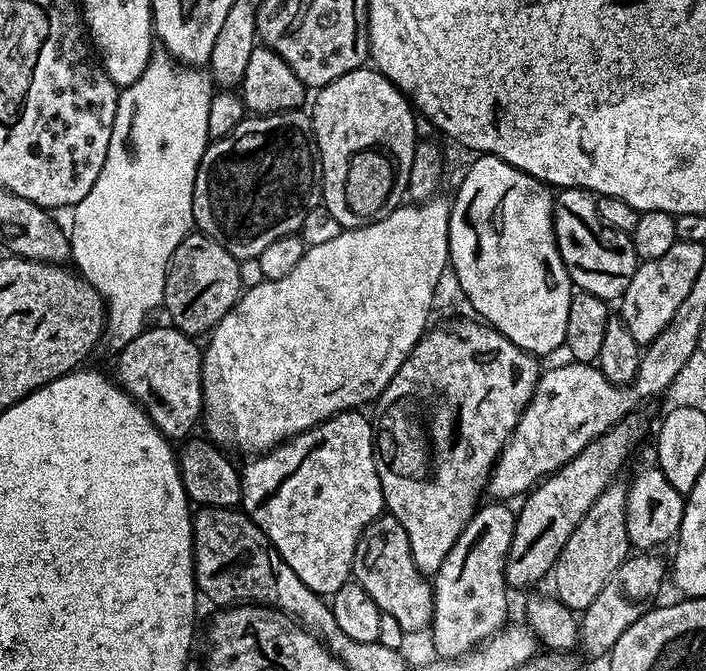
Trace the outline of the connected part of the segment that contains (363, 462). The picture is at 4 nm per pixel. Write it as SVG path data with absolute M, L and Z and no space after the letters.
M349 410L340 412L336 416L331 416L329 420L323 420L322 423L316 424L310 430L306 430L302 434L292 436L284 441L283 444L263 454L256 454L251 457L252 460L248 465L243 465L240 474L240 485L242 486L242 511L245 516L249 516L256 525L262 530L262 534L266 534L268 541L276 547L278 554L286 562L286 566L290 566L290 570L294 570L294 574L298 574L298 578L307 588L314 590L318 595L330 598L343 584L349 583L352 574L352 563L354 562L354 550L358 546L358 538L362 534L362 530L366 530L366 526L370 526L370 522L374 522L385 511L384 495L382 494L382 486L378 478L378 470L376 469L376 446L374 443L374 428L368 420L363 416L363 411Z

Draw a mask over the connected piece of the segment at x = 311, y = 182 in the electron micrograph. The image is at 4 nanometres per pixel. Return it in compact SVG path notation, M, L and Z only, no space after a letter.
M297 110L294 112L279 112L269 116L249 115L230 134L226 134L221 140L212 140L208 149L202 154L198 174L194 182L194 194L192 195L192 218L195 227L205 236L214 238L231 256L243 258L246 256L258 256L275 239L292 233L299 233L304 219L312 212L315 204L319 205L322 200L322 170L320 169L320 151L316 145L316 135L312 129L312 117L307 111Z

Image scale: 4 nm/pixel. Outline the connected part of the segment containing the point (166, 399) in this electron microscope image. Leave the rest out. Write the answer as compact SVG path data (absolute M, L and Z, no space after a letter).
M165 326L142 331L126 347L119 349L116 360L115 379L121 388L143 408L152 419L154 426L169 441L180 442L193 435L192 427L197 427L204 407L202 382L200 381L200 361L202 348L193 337L185 332Z

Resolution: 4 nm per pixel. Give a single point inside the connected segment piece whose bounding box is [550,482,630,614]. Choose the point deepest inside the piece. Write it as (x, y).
(599, 544)

